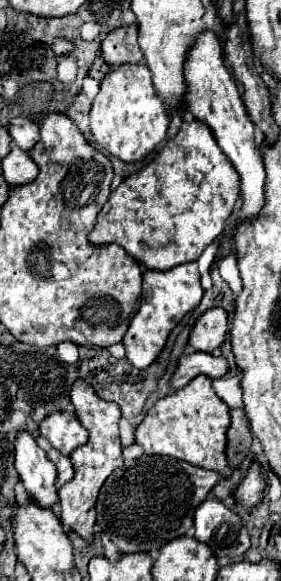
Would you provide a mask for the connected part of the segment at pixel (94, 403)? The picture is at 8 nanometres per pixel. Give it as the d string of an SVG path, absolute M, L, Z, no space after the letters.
M83 379L75 381L71 389L71 403L75 405L75 415L83 423L83 427L89 431L89 441L81 447L77 447L71 453L71 461L75 467L75 477L65 483L59 489L59 505L61 505L61 523L75 531L79 537L85 541L93 541L93 525L95 525L95 503L101 485L105 479L113 473L113 469L123 465L123 455L121 455L121 443L119 443L119 419L121 419L121 409L117 403L103 401L91 385L87 385Z

